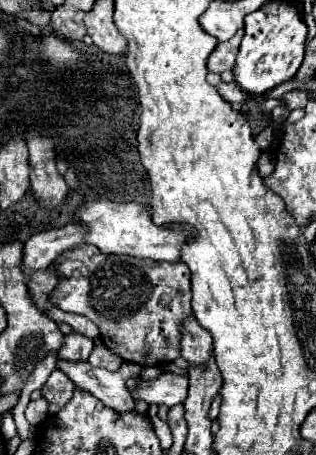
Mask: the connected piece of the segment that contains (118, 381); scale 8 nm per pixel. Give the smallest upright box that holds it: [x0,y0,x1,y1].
[57,360,141,412]

